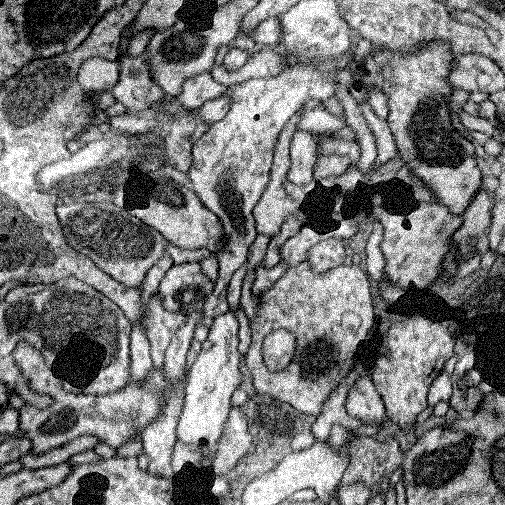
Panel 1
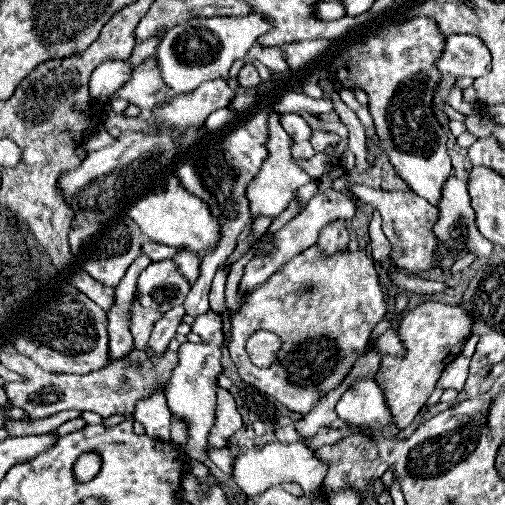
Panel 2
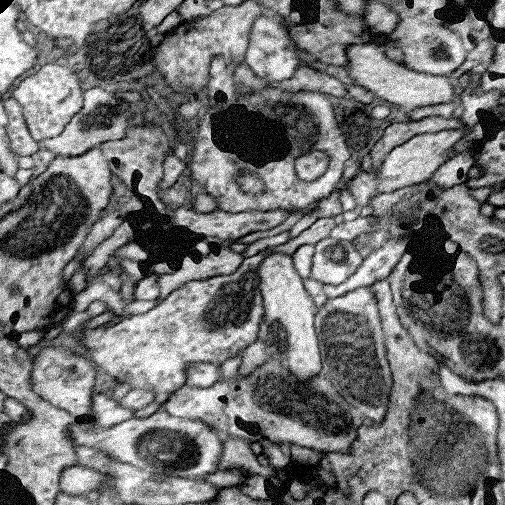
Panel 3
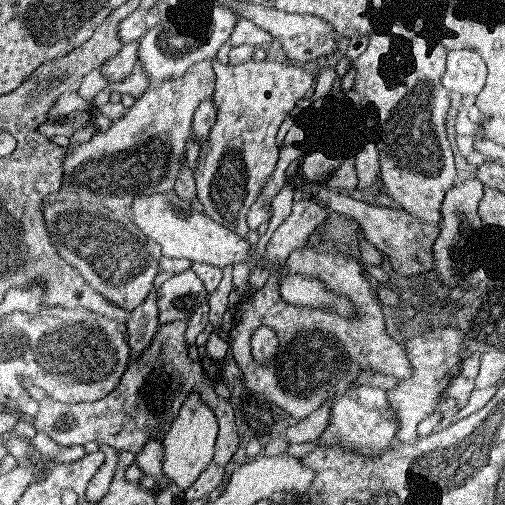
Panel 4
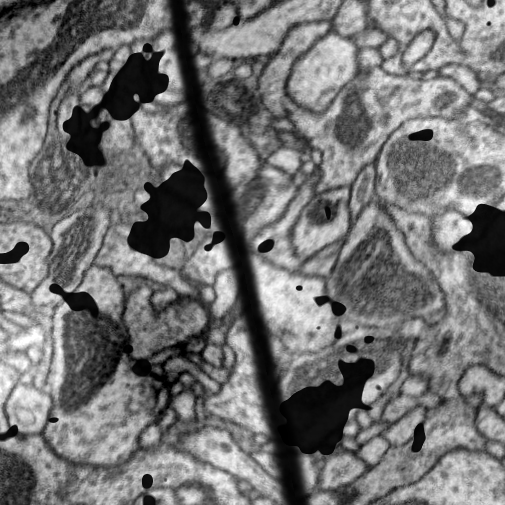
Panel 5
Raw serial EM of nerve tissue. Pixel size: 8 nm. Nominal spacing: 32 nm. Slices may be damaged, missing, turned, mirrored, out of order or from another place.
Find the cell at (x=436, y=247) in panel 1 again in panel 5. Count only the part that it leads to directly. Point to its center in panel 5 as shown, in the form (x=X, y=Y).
(x=121, y=251)

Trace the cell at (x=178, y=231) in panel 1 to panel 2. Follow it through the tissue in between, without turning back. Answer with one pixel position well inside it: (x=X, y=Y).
(x=156, y=200)

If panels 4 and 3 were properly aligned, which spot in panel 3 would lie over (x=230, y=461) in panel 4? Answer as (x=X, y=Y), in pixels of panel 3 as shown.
(x=408, y=120)

